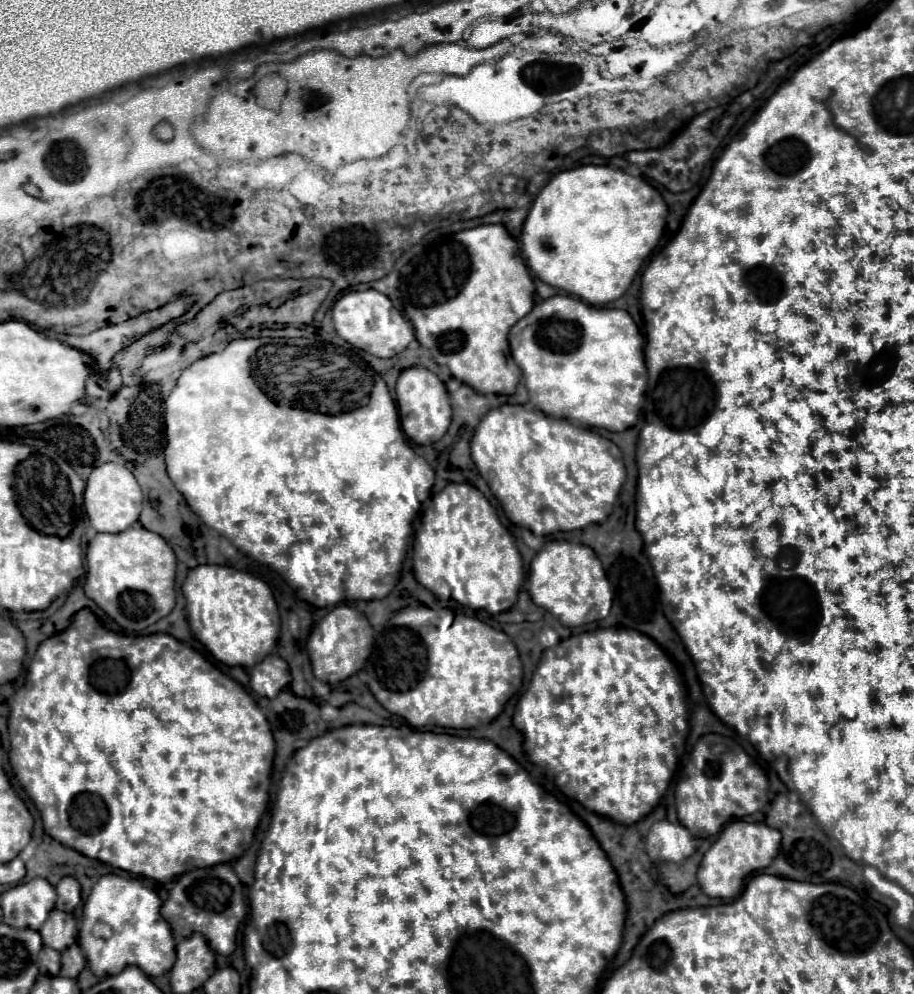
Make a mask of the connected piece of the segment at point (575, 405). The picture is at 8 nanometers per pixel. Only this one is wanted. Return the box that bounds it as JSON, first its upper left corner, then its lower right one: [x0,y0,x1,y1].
[509,296,647,432]

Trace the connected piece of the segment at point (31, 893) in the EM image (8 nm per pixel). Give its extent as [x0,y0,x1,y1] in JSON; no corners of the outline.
[1,878,55,930]

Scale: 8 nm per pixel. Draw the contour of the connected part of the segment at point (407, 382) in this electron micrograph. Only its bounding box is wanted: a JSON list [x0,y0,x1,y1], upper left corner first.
[397,366,451,444]

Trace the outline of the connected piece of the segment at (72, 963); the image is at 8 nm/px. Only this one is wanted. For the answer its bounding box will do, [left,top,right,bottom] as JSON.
[61,944,85,978]

